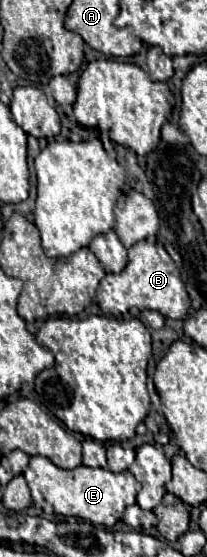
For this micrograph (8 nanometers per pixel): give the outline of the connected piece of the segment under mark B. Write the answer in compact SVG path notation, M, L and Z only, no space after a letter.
M141 240L139 244L129 248L129 262L119 274L105 274L97 288L97 304L107 316L115 318L129 318L129 308L139 310L157 310L165 318L173 320L185 320L189 316L191 298L185 290L185 284L181 280L179 268L171 260L171 256L165 252L161 244L151 244L147 240Z

